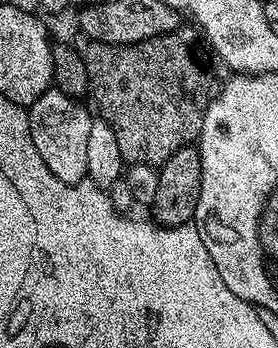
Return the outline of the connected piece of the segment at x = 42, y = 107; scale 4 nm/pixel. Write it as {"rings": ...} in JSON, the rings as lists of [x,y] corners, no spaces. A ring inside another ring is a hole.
{"rings":[[[52,87],[31,104],[27,118],[31,124],[31,138],[37,147],[37,155],[41,155],[41,159],[45,159],[45,167],[49,167],[51,174],[57,179],[61,179],[61,183],[80,184],[88,176],[86,160],[88,158],[89,131],[93,120],[92,114],[87,114],[86,107],[76,98],[65,95],[59,89]]]}

